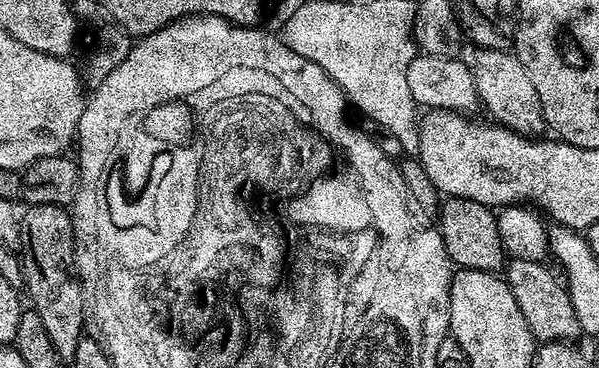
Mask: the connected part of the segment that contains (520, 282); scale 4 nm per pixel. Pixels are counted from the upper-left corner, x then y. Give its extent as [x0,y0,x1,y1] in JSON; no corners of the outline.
[502,258,582,344]

